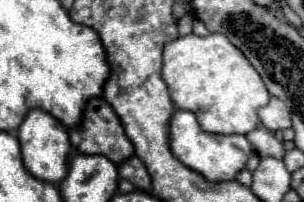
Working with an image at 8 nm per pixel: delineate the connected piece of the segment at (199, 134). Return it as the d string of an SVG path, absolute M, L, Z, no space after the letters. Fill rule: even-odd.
M175 110L171 118L171 150L173 154L191 170L199 172L209 182L229 182L235 180L237 174L247 166L251 158L251 144L245 136L217 136L201 130L193 112Z

